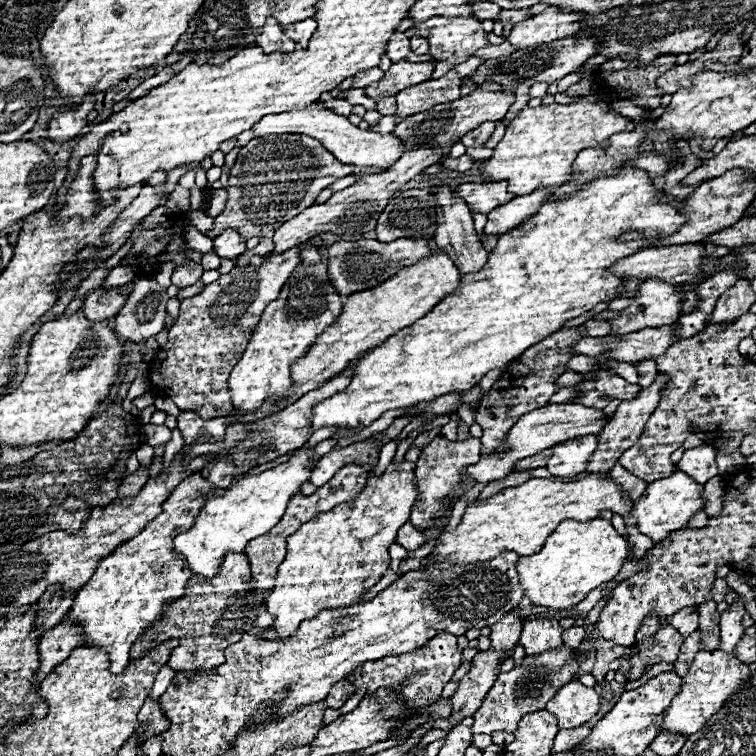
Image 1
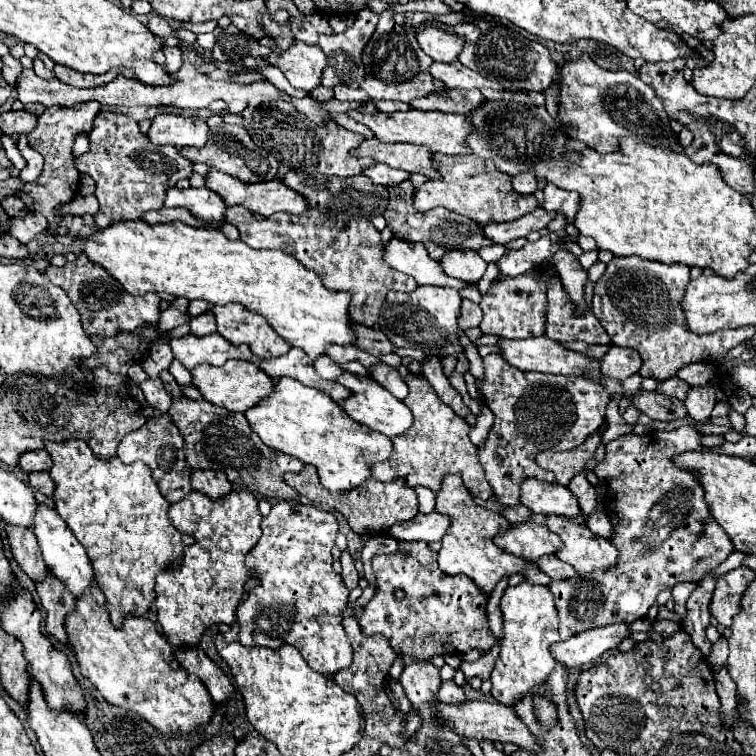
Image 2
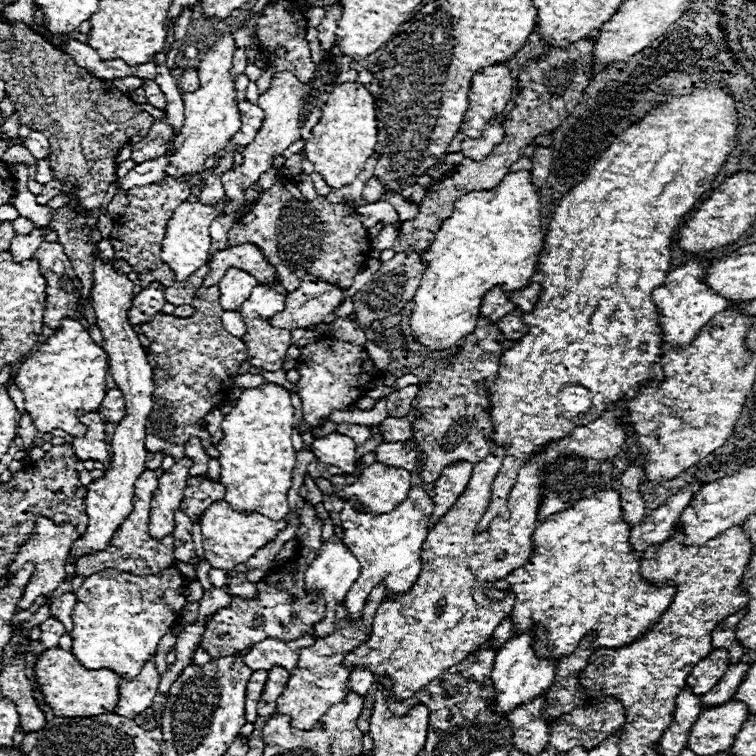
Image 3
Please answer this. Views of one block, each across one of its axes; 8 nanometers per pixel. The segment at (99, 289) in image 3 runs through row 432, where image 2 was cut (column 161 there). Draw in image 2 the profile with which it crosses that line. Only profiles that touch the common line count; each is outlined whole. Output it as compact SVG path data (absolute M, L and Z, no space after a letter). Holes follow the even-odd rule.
M158 114L152 120L148 138L152 144L172 144L182 146L204 146L208 136L208 126L202 118L188 118L176 114Z

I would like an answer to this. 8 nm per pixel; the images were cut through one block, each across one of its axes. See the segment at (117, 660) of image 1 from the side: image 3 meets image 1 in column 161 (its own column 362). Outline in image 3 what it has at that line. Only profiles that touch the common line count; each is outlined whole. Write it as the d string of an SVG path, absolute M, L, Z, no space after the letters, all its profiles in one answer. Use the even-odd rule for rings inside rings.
M414 486L408 492L408 498L388 514L360 514L354 510L352 502L344 504L342 516L340 516L342 530L344 530L342 542L360 562L360 576L344 600L344 608L348 612L350 624L362 618L364 604L372 588L378 586L380 582L386 584L386 598L390 600L406 594L414 586L422 568L420 552L422 552L422 542L428 534L428 518L432 510L434 510L434 502L424 492L422 486Z

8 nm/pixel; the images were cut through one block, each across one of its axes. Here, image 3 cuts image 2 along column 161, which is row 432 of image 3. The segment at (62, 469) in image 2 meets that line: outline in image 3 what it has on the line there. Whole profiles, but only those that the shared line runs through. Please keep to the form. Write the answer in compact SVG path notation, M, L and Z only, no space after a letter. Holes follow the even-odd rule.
M704 88L704 90L694 90L690 96L676 96L672 100L668 100L666 104L654 108L650 114L646 114L638 124L632 124L626 132L622 132L622 136L618 136L618 140L614 140L614 144L602 154L602 160L598 160L594 164L594 168L590 170L590 174L586 176L586 180L582 180L578 186L574 186L562 200L560 206L556 208L552 222L548 226L548 232L544 236L544 250L538 256L538 266L536 270L540 274L544 274L542 278L542 290L538 296L538 302L534 306L532 312L522 316L522 322L528 326L528 334L522 336L516 344L512 344L500 358L500 368L498 368L498 380L492 384L490 392L490 420L494 424L494 434L490 436L494 446L506 446L506 456L502 462L500 472L496 474L494 482L492 482L492 496L488 502L488 510L484 512L482 520L476 526L476 532L484 532L490 524L490 520L502 512L508 492L514 486L512 480L506 478L508 472L518 472L522 468L522 464L526 460L532 458L532 454L540 448L546 448L550 442L558 442L562 438L566 438L576 426L584 426L580 424L580 420L584 420L586 424L600 418L606 412L606 406L612 402L618 402L628 390L632 390L634 386L642 386L648 380L662 380L662 366L660 366L660 354L662 354L662 342L660 342L660 316L656 312L656 306L652 302L652 292L654 288L662 286L668 270L670 270L670 244L672 244L672 236L674 230L680 222L680 218L692 210L692 206L698 202L700 194L704 194L712 180L716 178L718 170L724 166L730 150L736 146L736 130L738 130L738 122L736 122L736 110L734 110L734 100L726 94L724 88ZM580 385L584 388L590 388L592 392L592 404L585 413L580 413L577 416L573 413L565 412L560 404L560 392L569 386Z

